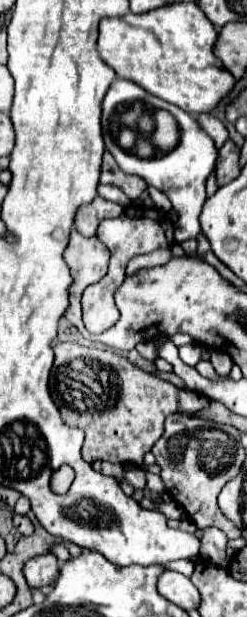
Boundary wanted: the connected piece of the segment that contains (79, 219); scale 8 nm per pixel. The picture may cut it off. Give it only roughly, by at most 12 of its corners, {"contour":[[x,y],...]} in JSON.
{"contour":[[101,196],[81,206],[75,228],[83,236],[95,236],[97,222],[115,218],[123,206]]}

